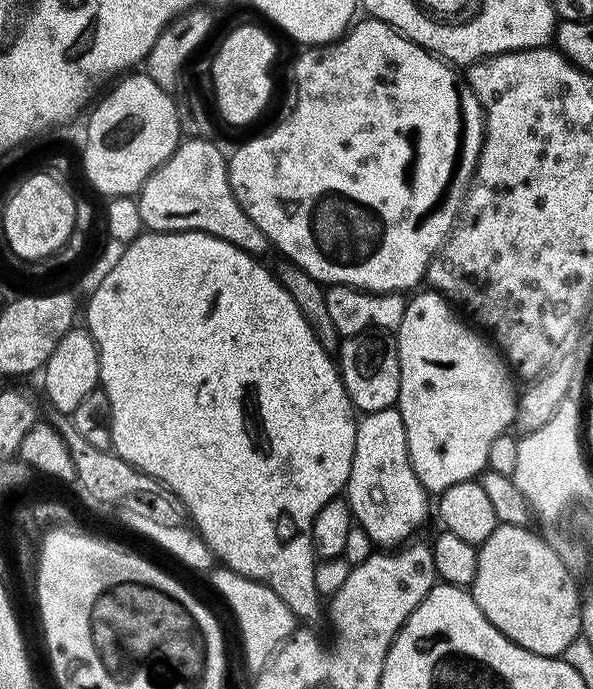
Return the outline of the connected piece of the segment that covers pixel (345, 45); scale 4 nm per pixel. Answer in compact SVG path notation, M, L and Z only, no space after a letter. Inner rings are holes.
M357 19L340 39L301 52L304 53L296 60L296 105L292 113L265 136L246 141L227 161L233 196L258 230L262 230L271 247L276 247L283 259L291 260L321 284L349 284L363 292L411 293L421 287L428 274L429 262L443 248L460 218L460 209L464 206L464 197L468 195L468 186L476 173L476 163L484 141L484 105L468 85L467 79L461 76L460 80L456 73L459 71L451 63L426 51L413 40L407 40L397 28L381 20Z

